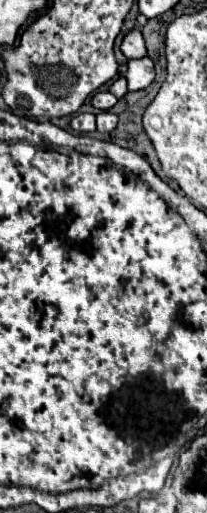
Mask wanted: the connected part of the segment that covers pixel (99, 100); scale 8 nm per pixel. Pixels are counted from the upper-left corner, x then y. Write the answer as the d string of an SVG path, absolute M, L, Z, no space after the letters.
M98 92L92 98L92 106L98 108L98 110L110 110L116 102L118 102L118 98L114 94L110 94L110 92Z

